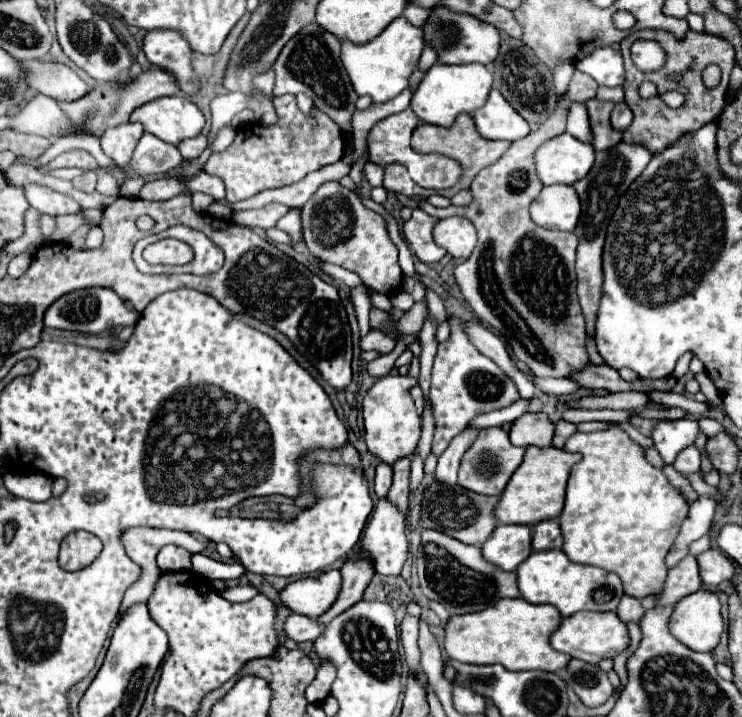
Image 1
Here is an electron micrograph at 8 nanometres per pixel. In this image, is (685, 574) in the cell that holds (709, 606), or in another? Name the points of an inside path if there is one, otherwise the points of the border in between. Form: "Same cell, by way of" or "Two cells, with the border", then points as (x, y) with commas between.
Two cells, with the border (674, 604), (677, 604), (681, 599), (683, 599), (683, 597), (691, 595), (691, 593), (695, 593), (695, 591), (699, 591), (699, 589), (701, 588)

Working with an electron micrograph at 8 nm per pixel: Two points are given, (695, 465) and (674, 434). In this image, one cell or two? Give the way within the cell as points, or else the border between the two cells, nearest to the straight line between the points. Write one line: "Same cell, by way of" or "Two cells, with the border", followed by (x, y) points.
Two cells, with the border (672, 466), (674, 460), (677, 459), (679, 453), (683, 451), (683, 449), (686, 449), (690, 446), (695, 446)

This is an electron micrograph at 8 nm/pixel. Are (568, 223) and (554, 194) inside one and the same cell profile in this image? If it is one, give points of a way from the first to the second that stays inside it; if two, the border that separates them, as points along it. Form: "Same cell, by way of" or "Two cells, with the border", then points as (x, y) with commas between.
Same cell, by way of (564, 222)

